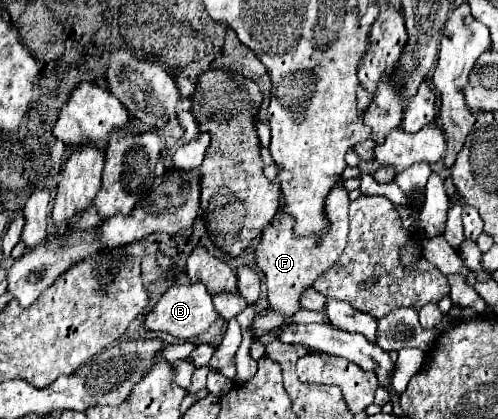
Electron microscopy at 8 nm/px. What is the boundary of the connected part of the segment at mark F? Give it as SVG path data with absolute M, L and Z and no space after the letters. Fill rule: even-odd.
M342 180L332 186L324 200L324 214L330 222L328 234L312 234L312 236L296 236L294 234L294 218L284 214L282 210L276 218L264 228L262 240L256 246L256 264L258 270L266 276L268 286L268 302L276 312L284 312L284 316L292 316L300 306L300 294L314 284L314 280L328 270L338 256L346 248L348 240L348 190L342 186Z

